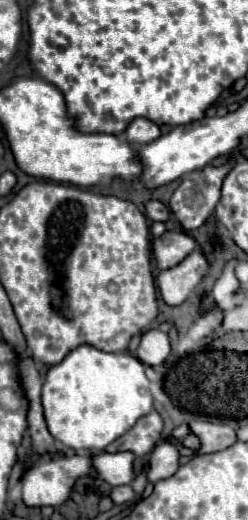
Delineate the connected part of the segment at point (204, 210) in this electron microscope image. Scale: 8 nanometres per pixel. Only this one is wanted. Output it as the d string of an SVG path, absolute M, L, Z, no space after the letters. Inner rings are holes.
M231 164L225 166L205 166L183 178L179 188L169 200L171 214L177 216L185 232L199 228L215 210L219 202L221 184L225 174L231 170Z

